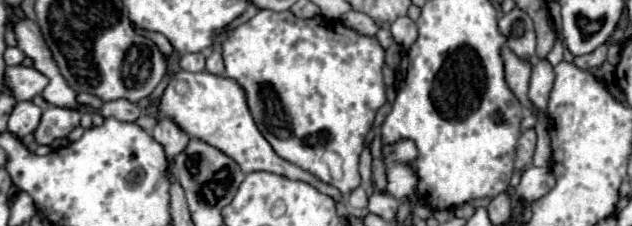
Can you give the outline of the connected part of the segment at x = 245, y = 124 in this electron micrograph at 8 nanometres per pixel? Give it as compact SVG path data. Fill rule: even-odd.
M180 71L170 85L166 87L162 99L160 99L160 113L170 117L174 123L178 123L180 129L184 129L190 137L198 137L206 143L210 143L212 147L220 149L222 153L226 153L228 157L232 157L240 169L244 173L250 171L270 171L288 179L298 179L304 183L310 183L312 187L318 187L318 191L322 191L324 195L330 195L334 201L340 201L342 195L336 187L316 179L312 173L300 169L298 165L282 159L276 155L276 151L270 147L270 143L266 143L264 135L258 131L250 109L246 107L246 91L242 91L242 87L238 87L238 81L230 79L230 77L220 77L208 71L200 71L200 73L188 73L188 71ZM184 81L188 85L188 93L180 95L176 91L176 83Z

